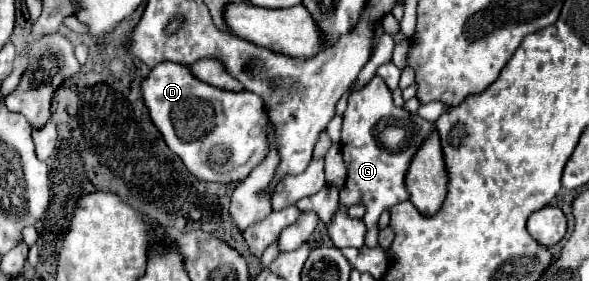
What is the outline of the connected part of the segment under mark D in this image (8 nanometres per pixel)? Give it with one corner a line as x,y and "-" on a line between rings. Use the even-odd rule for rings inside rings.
163,61
141,81
143,103
167,147
181,157
201,181
243,181
269,153
267,113
263,99
251,91
223,91
195,79
189,67

